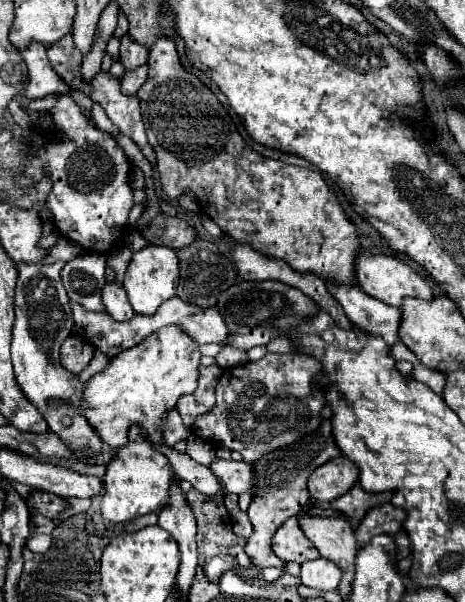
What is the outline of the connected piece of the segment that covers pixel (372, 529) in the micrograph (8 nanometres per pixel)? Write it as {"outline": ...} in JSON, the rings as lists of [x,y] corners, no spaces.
{"outline":[[[384,503],[380,507],[374,507],[368,511],[360,527],[356,529],[356,541],[358,547],[366,545],[374,535],[396,535],[402,529],[402,523],[406,519],[406,511],[400,507],[394,507],[392,503]]]}

